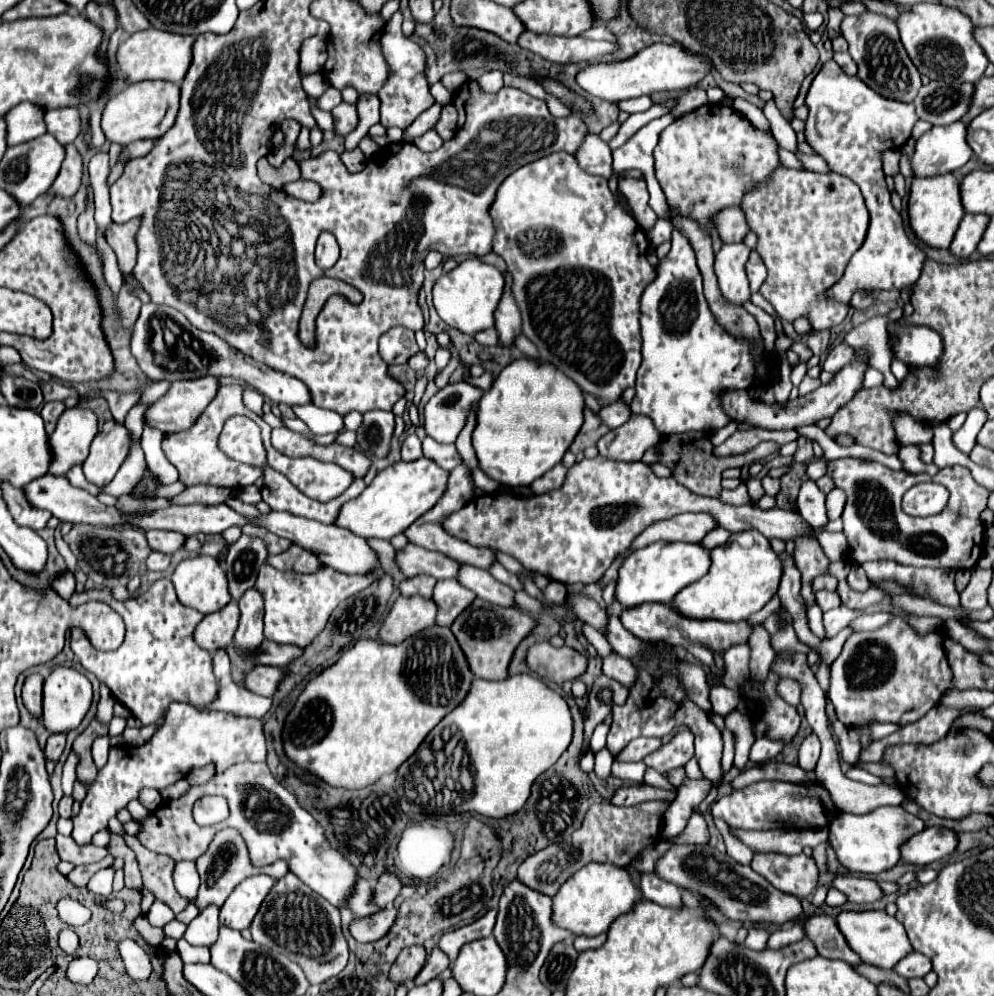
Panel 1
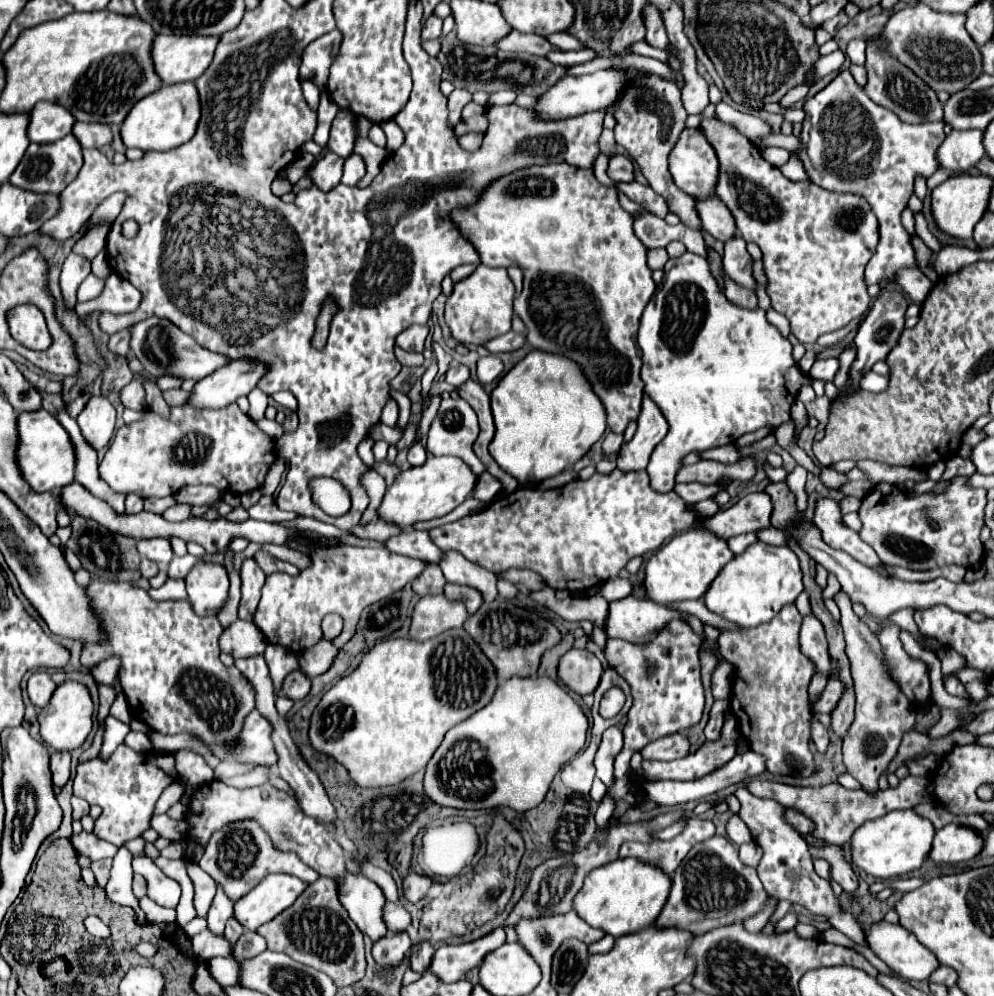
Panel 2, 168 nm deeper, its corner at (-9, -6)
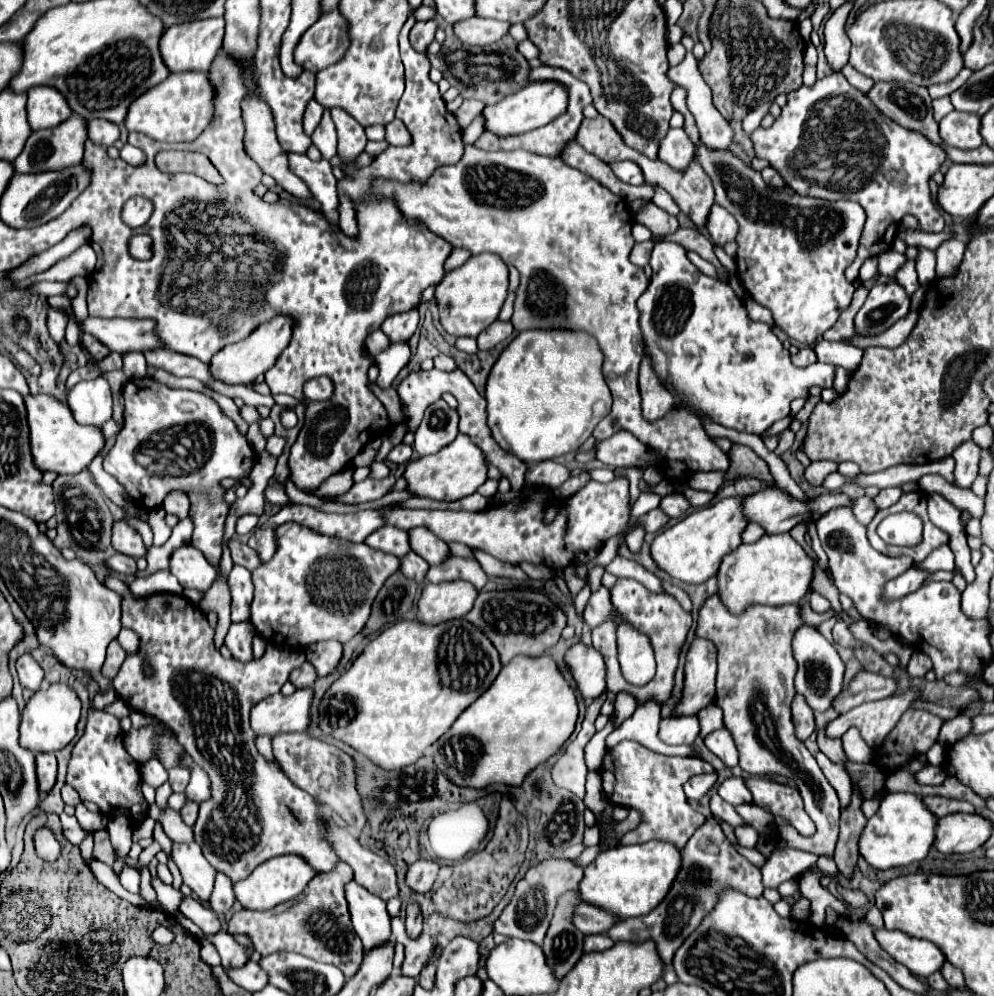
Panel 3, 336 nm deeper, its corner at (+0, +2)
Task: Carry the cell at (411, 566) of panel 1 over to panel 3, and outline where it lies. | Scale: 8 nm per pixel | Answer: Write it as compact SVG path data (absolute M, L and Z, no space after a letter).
M286 523L278 527L276 539L278 539L276 555L270 561L262 563L256 571L252 571L254 601L250 609L250 621L256 627L256 631L262 633L262 637L282 647L304 649L310 643L326 639L346 643L364 627L370 615L372 599L376 597L384 581L400 569L400 559L390 553L372 549L366 543L350 543L346 539L326 537L296 523Z

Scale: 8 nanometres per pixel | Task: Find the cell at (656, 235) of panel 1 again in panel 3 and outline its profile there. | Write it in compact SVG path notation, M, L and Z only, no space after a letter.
M656 187L656 195L654 195L654 199L652 199L652 203L654 205L658 205L660 209L664 209L666 213L670 213L670 215L678 215L678 205L674 203L674 199L666 193L662 187Z

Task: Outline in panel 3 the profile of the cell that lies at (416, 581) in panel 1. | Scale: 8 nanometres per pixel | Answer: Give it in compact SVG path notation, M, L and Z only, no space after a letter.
M410 551L404 559L402 559L402 567L400 571L408 577L408 579L414 579L416 583L424 583L424 577L426 577L426 571L430 569L430 565L420 557L416 555L414 551Z

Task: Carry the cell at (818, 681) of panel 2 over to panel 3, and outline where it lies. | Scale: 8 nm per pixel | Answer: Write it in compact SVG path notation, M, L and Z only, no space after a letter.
M802 695L794 697L794 703L792 703L792 721L796 725L796 737L800 741L806 741L816 731L814 711L810 711L810 707L806 707L806 699L802 699Z

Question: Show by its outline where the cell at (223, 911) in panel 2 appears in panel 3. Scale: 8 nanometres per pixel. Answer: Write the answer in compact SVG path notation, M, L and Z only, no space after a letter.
M174 843L172 847L172 859L176 861L184 883L188 887L192 887L192 891L196 893L196 897L204 903L210 901L210 891L214 889L214 867L210 867L210 863L202 857L202 851L198 847L198 843L190 843L190 845L182 845L182 843Z

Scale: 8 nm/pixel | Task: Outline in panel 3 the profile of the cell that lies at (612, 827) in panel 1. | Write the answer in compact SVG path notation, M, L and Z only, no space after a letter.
M550 857L530 867L526 875L518 881L512 901L504 907L502 915L496 919L494 931L506 937L518 937L518 939L526 939L536 945L542 945L542 939L546 935L546 929L550 925L558 899L566 891L576 891L580 879L582 879L582 867L572 859Z

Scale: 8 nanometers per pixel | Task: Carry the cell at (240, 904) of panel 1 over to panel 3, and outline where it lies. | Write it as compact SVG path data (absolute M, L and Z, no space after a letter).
M282 855L282 857L274 857L266 863L262 863L258 869L254 869L250 873L250 877L234 883L234 895L240 901L240 905L244 909L250 911L268 911L284 901L294 899L296 895L302 893L302 889L306 887L306 883L316 875L316 871L300 857L296 855Z

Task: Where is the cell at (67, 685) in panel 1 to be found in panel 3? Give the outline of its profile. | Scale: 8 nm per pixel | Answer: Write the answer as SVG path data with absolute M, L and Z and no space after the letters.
M52 683L48 689L36 691L26 709L22 711L22 723L20 723L20 745L40 753L40 751L60 751L66 747L74 735L76 735L76 725L80 721L80 699L70 689L66 683Z

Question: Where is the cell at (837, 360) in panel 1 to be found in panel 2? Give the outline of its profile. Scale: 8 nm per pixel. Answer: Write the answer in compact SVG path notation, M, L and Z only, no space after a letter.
M817 359L813 363L813 367L809 369L809 377L823 379L823 381L833 381L837 369L839 369L839 359Z

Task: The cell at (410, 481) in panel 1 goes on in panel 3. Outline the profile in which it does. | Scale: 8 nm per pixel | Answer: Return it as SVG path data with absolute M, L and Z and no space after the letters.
M458 435L454 443L446 445L442 451L426 457L418 457L406 463L404 479L408 483L408 491L416 497L430 497L436 501L458 501L466 495L472 495L488 477L488 465L482 451L470 441L468 435Z

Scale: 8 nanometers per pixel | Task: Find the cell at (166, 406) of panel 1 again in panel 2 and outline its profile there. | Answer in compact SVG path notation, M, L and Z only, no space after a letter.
M231 359L205 379L201 379L191 395L191 405L199 409L221 409L235 399L249 395L267 373L267 365L257 359Z

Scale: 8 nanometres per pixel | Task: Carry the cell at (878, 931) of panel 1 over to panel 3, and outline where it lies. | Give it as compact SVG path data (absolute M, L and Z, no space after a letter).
M878 929L874 933L874 937L880 943L880 947L892 959L902 963L912 975L928 977L928 975L936 973L942 967L942 963L946 961L942 951L934 943L914 939L902 931Z

